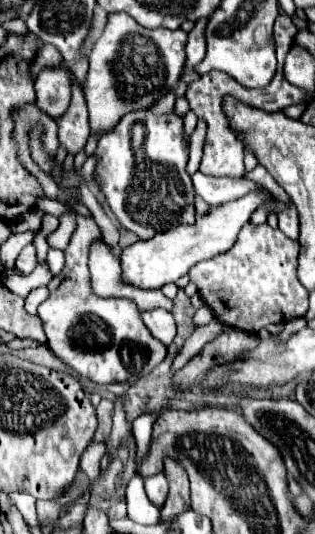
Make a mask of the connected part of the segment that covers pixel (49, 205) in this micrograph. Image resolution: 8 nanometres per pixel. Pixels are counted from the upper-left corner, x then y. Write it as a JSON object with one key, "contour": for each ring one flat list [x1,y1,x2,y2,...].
{"contour":[[46,197,38,201,38,209,46,211,46,213,50,213,50,215,56,215,56,217,62,217,62,215,68,213,66,205,62,205,60,201,54,201,54,199,46,199]]}

